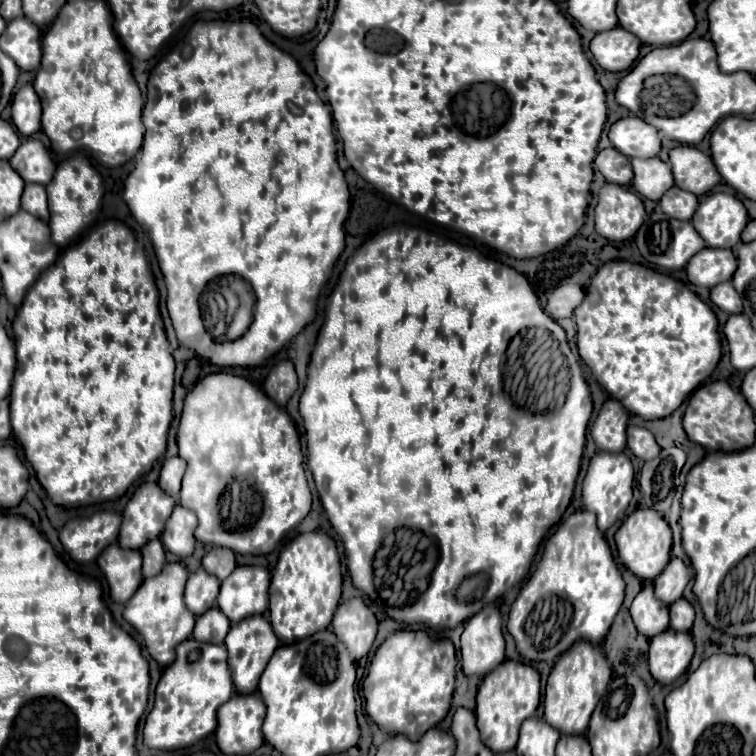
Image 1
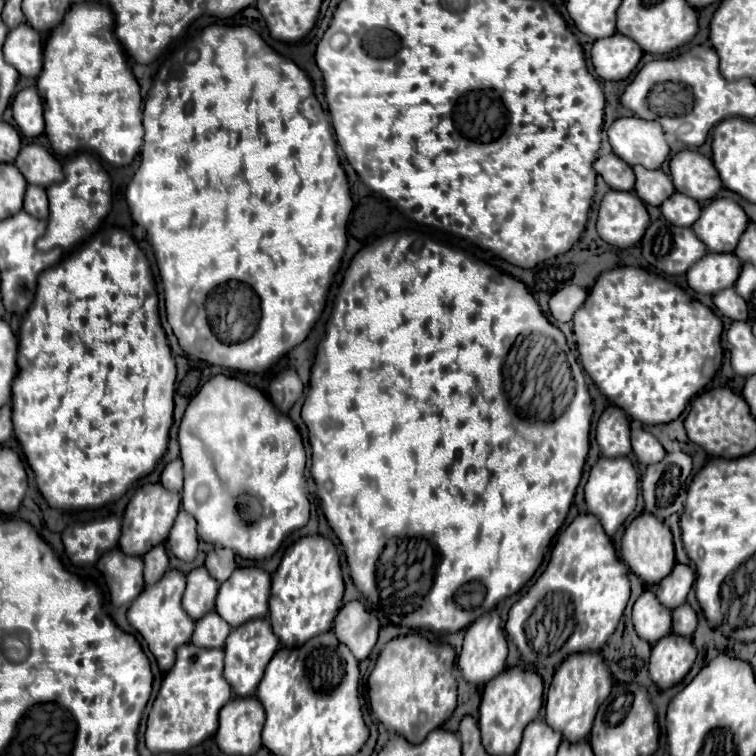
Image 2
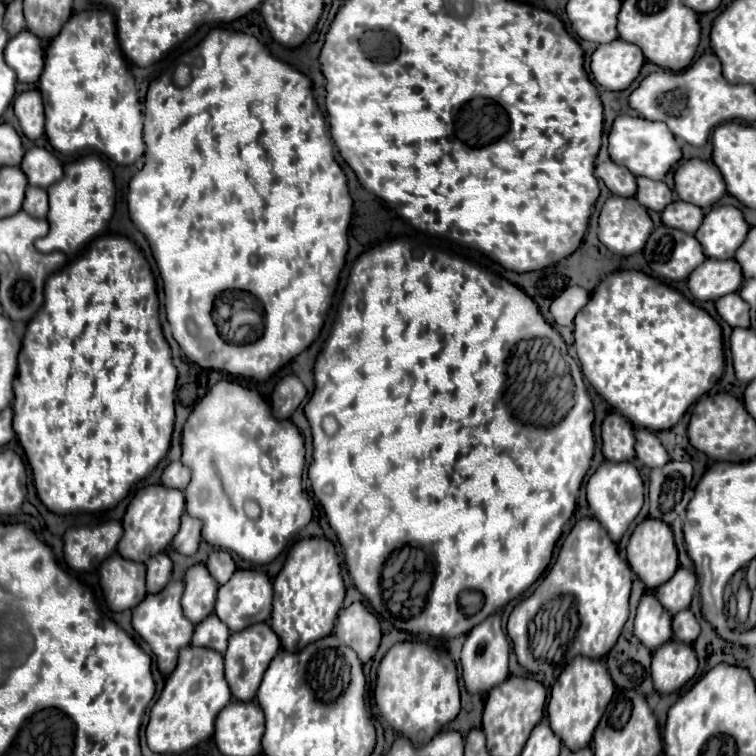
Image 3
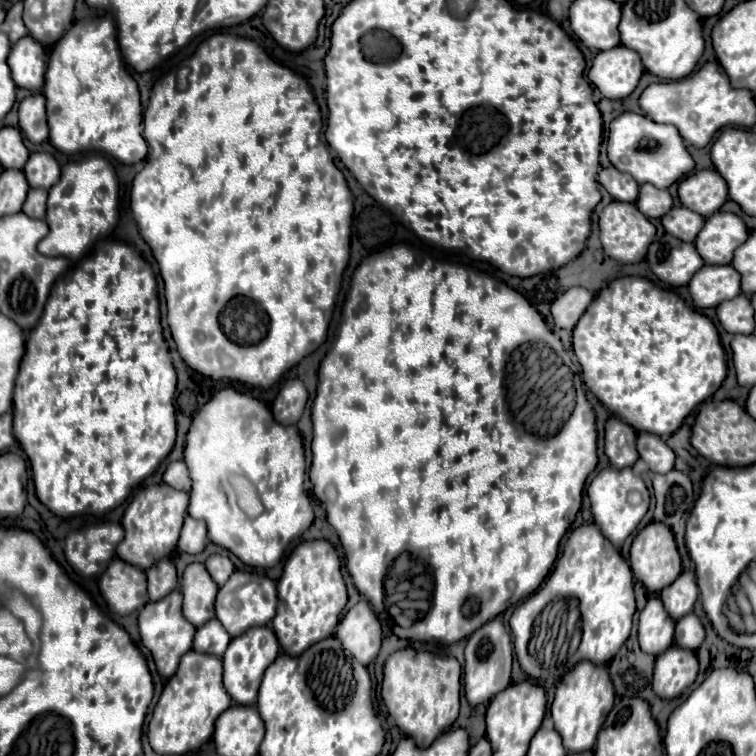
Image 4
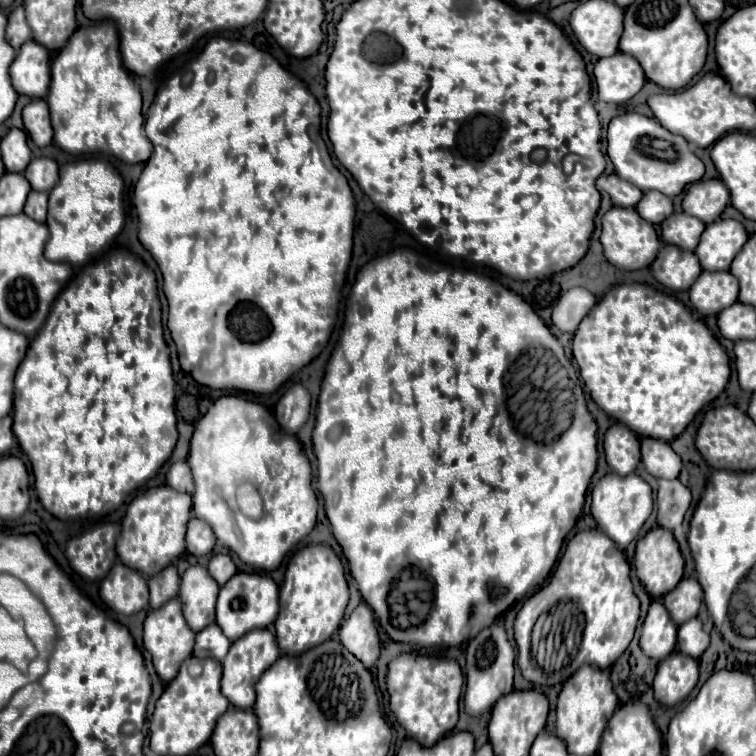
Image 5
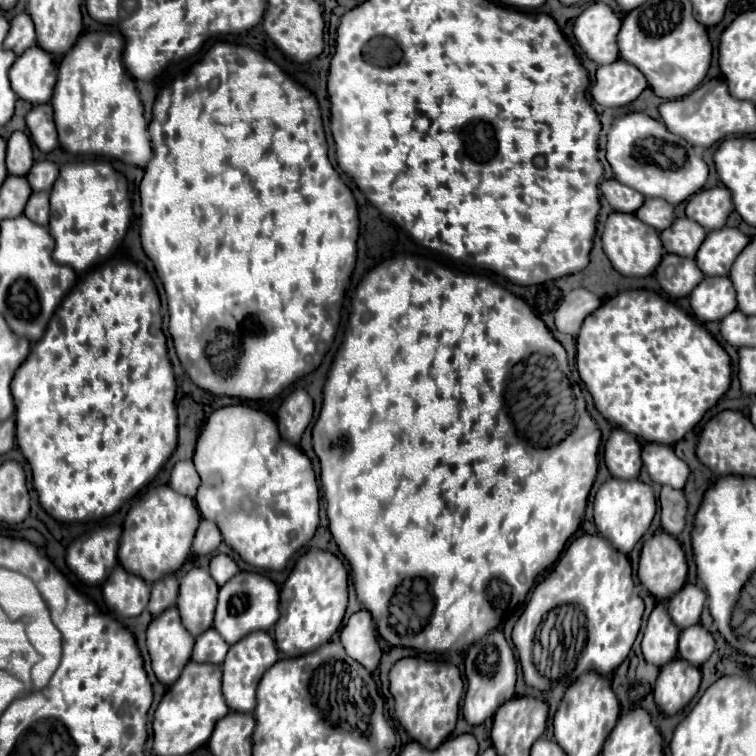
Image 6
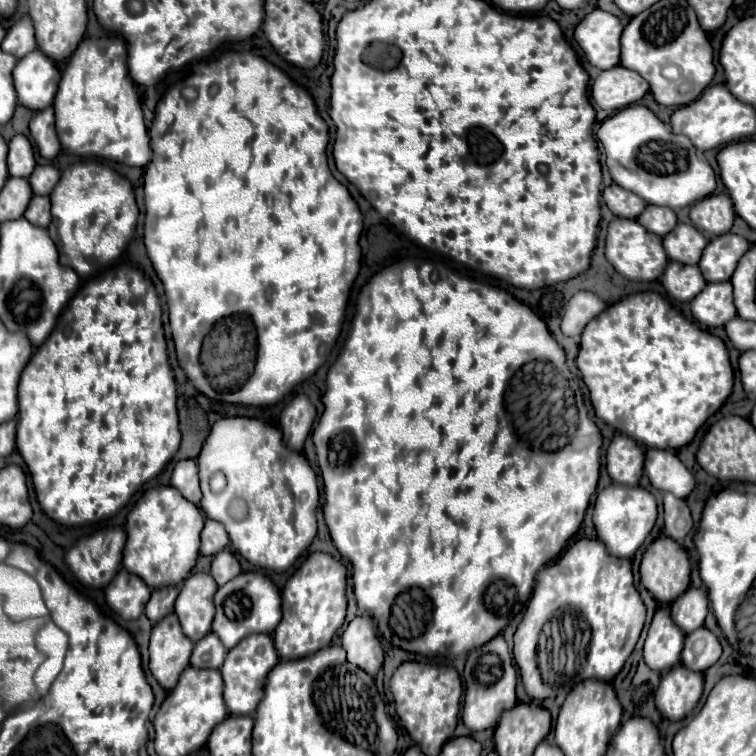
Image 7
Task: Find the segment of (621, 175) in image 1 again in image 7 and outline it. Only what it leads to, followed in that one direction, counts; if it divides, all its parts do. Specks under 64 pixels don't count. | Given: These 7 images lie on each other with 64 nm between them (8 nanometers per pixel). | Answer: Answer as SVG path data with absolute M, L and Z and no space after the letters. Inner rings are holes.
M612 184L602 192L602 198L606 202L606 206L610 208L610 212L618 218L628 218L628 220L636 220L640 216L640 212L646 208L646 202L640 200L636 194Z

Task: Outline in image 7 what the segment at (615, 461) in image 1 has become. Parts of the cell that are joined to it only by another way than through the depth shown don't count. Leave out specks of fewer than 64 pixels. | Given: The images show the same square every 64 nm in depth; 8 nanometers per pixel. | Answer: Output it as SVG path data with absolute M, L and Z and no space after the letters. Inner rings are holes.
M612 484L598 494L592 520L598 540L608 548L612 556L632 558L636 550L642 546L642 542L646 540L646 536L650 534L650 530L654 528L656 518L658 518L656 500L648 490L644 490L642 486L628 488L628 486Z

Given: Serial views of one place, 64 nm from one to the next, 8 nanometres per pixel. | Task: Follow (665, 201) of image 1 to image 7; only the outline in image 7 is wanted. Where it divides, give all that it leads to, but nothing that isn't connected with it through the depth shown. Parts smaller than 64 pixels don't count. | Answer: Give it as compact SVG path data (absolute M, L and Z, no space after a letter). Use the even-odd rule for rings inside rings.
M678 224L670 234L662 238L662 242L664 250L668 252L668 258L680 264L698 264L700 252L708 244L704 232L700 232L692 224Z

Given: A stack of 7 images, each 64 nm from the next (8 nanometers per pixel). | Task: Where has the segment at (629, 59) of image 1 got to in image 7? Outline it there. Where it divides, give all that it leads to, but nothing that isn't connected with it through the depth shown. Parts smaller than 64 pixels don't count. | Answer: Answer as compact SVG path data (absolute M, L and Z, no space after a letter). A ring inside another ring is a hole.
M614 66L612 70L600 72L592 86L592 98L602 110L614 112L638 102L648 90L648 82L638 72Z

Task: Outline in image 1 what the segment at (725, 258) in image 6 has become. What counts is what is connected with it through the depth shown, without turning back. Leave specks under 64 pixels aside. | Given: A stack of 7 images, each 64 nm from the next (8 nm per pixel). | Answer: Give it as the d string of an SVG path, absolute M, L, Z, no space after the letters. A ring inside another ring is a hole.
M724 192L706 194L700 200L700 206L692 218L692 226L696 228L696 232L704 238L706 246L710 246L710 248L734 248L740 242L744 224L748 224L748 212L746 212L744 204L736 196L724 194Z

